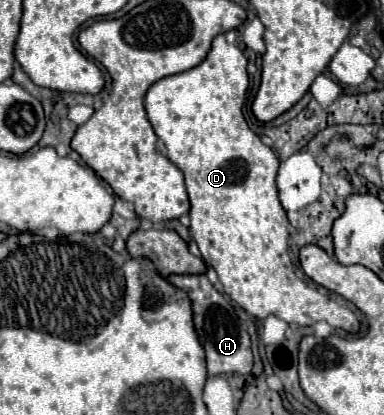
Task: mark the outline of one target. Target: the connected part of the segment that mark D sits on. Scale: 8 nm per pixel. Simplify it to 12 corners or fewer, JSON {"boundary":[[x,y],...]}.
{"boundary":[[223,35],[155,81],[191,237],[247,313],[357,333],[295,277],[279,159],[245,123]]}

